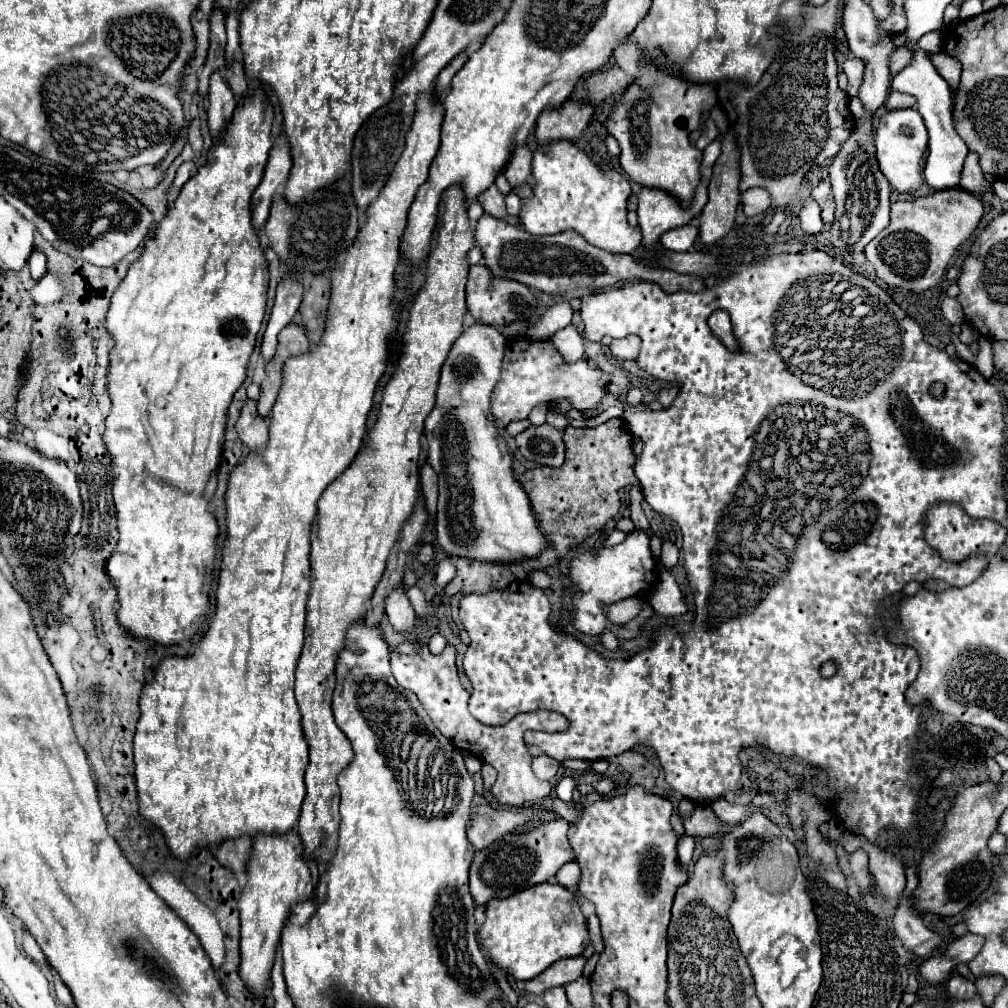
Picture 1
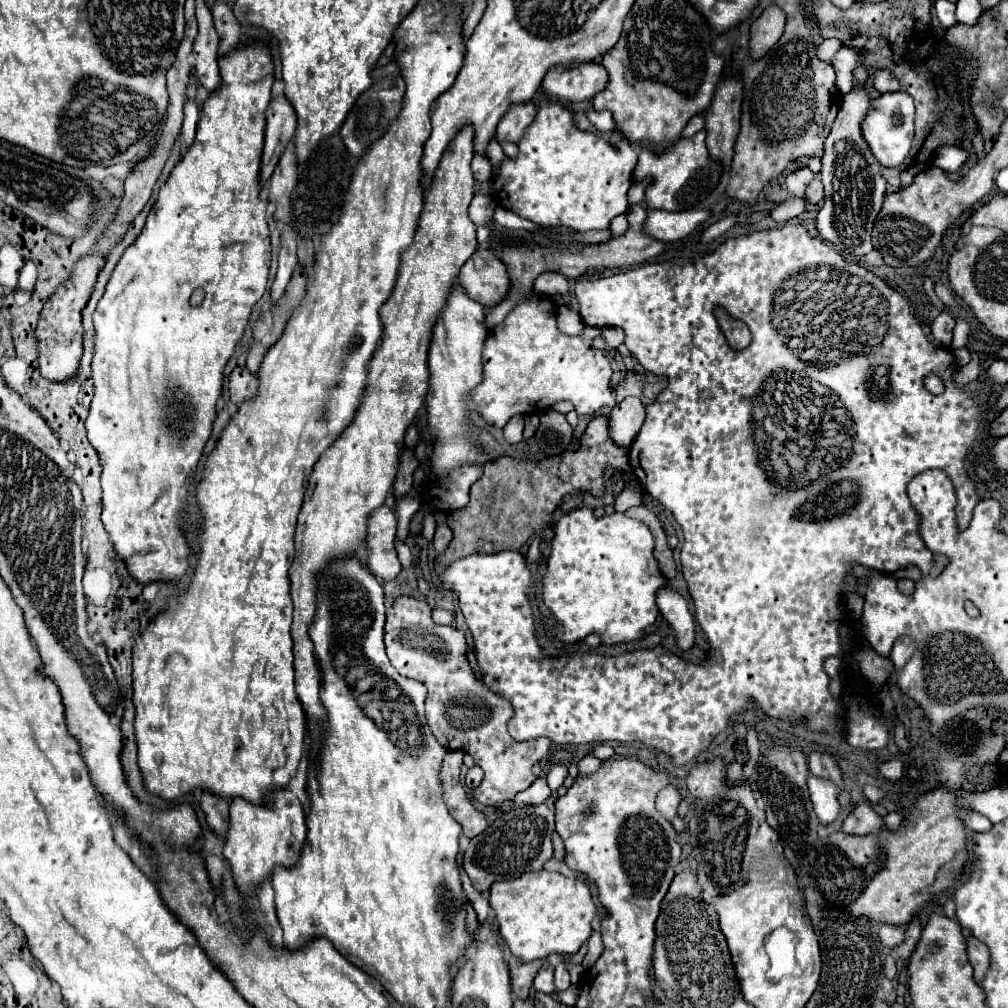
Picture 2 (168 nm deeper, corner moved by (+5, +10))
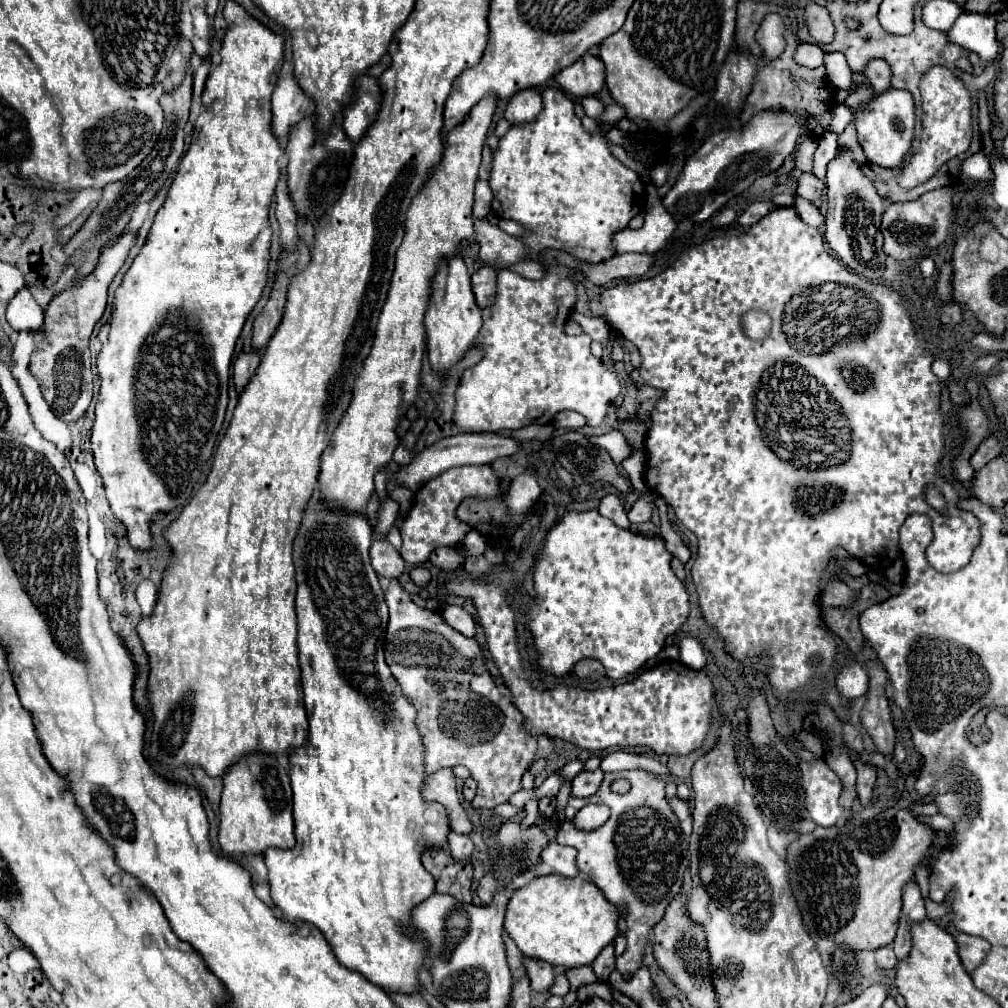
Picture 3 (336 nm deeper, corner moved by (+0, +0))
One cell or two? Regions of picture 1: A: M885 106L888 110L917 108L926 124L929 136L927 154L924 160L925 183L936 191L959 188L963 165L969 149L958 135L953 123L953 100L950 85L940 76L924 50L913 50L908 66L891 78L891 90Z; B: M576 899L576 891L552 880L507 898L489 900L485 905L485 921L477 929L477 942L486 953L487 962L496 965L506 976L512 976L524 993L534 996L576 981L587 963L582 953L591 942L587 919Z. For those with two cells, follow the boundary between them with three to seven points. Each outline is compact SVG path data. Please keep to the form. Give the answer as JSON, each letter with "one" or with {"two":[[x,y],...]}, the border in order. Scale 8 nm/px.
{"A":{"two":[[891,90],[911,94],[916,99],[917,107]]},"B":{"two":[[581,954],[555,960],[536,976],[521,984]]}}

